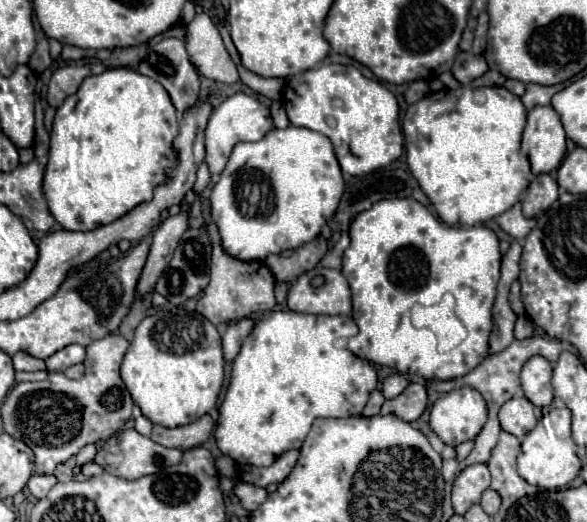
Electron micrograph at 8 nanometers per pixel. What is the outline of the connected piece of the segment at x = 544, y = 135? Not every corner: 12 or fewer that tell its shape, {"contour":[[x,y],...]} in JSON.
{"contour":[[552,106],[528,112],[522,152],[536,176],[566,154],[566,133]]}

